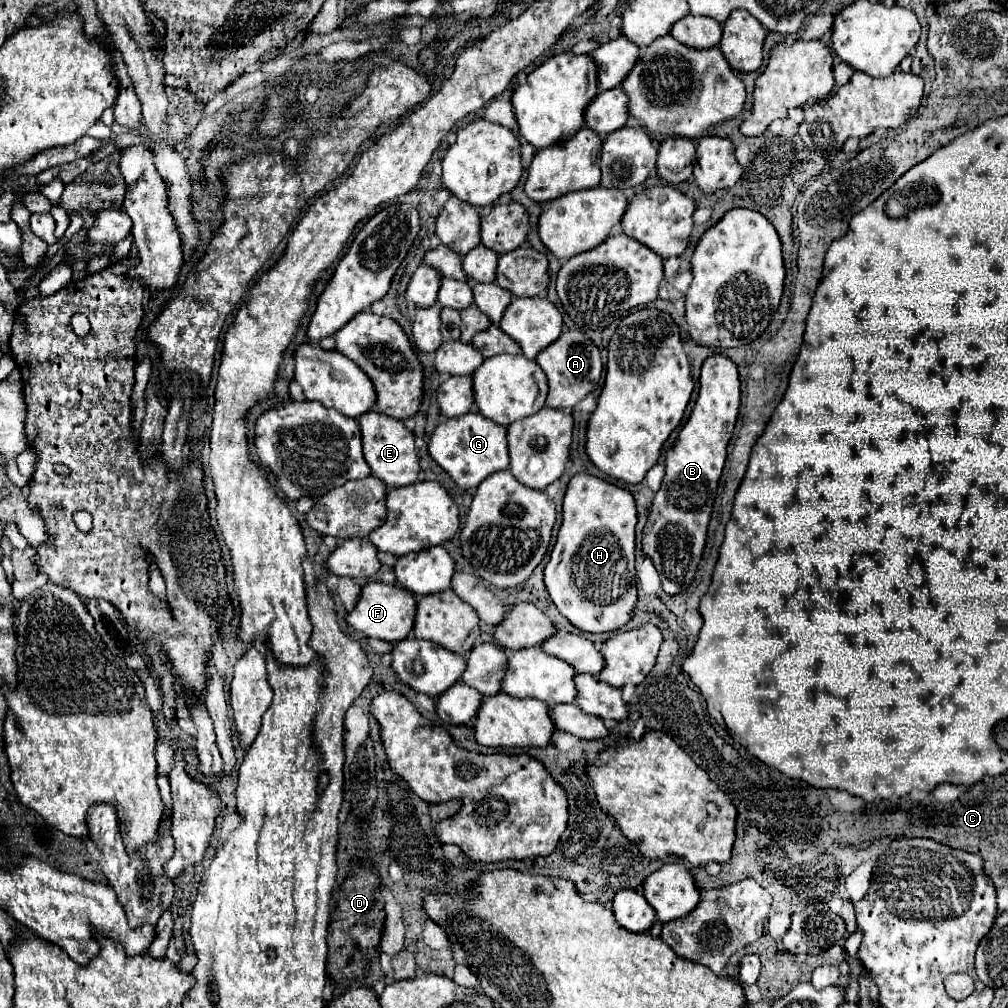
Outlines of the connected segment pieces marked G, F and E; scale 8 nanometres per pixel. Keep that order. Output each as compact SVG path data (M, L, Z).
M467 412L463 416L445 420L435 428L429 440L429 454L461 488L471 490L477 488L493 472L505 470L509 466L505 432L507 428L483 418L479 412Z
M369 582L363 586L363 592L359 596L359 602L353 612L349 612L347 622L353 626L357 632L361 632L367 638L381 638L385 642L401 642L405 640L415 624L415 610L417 610L417 600L415 596L401 586L389 586L383 582Z
M367 412L359 420L361 434L363 434L363 454L367 464L371 466L371 472L375 478L383 480L389 488L401 488L417 482L419 476L419 456L415 452L415 442L413 442L413 432L405 428L401 420L395 420L387 414L379 412Z

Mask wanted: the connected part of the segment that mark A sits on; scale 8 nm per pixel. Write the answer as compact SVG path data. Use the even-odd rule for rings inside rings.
M581 330L563 332L559 336L559 342L553 342L551 346L547 346L547 350L543 350L543 354L539 354L539 358L535 358L535 362L543 368L543 372L547 374L547 380L549 380L547 406L561 408L561 410L571 410L589 392L593 392L597 388L597 382L603 372L599 348Z

